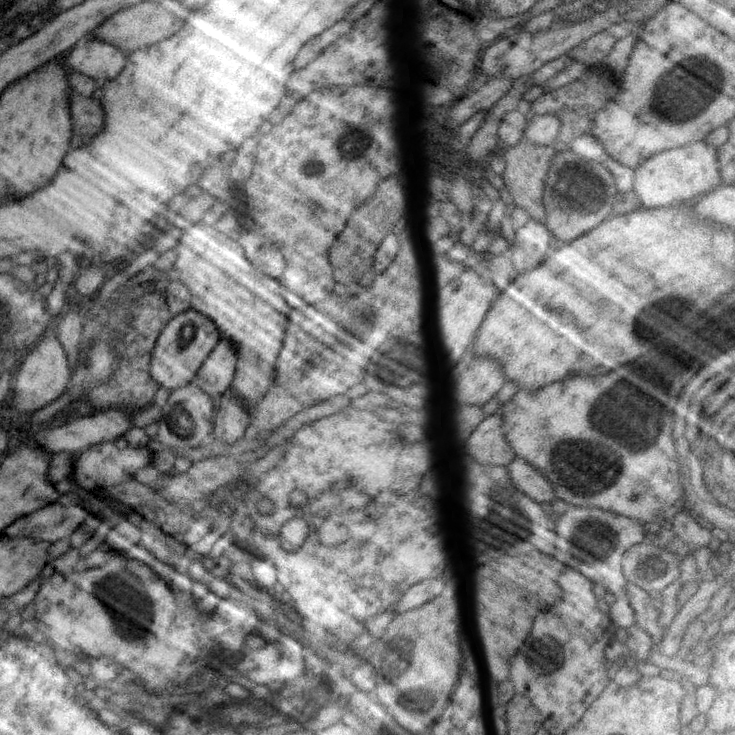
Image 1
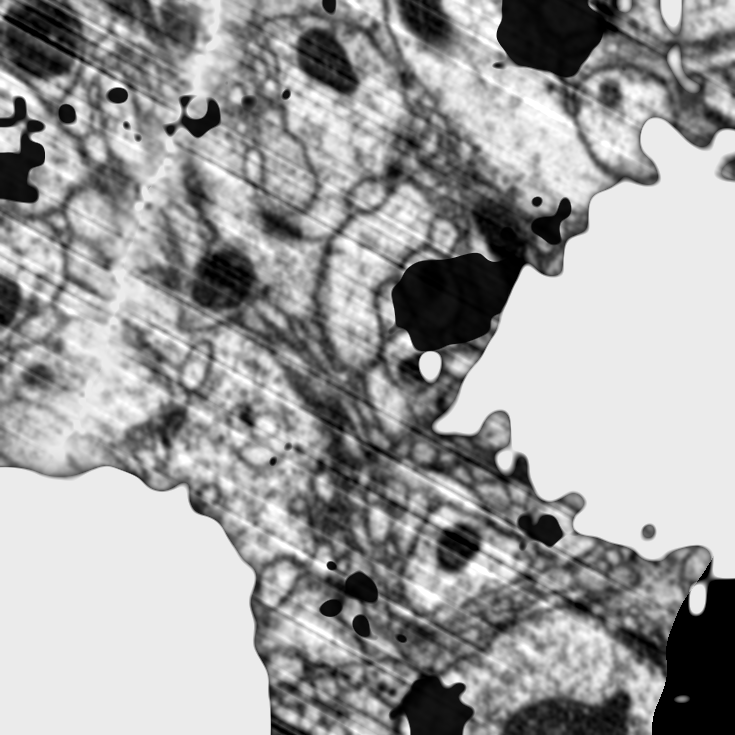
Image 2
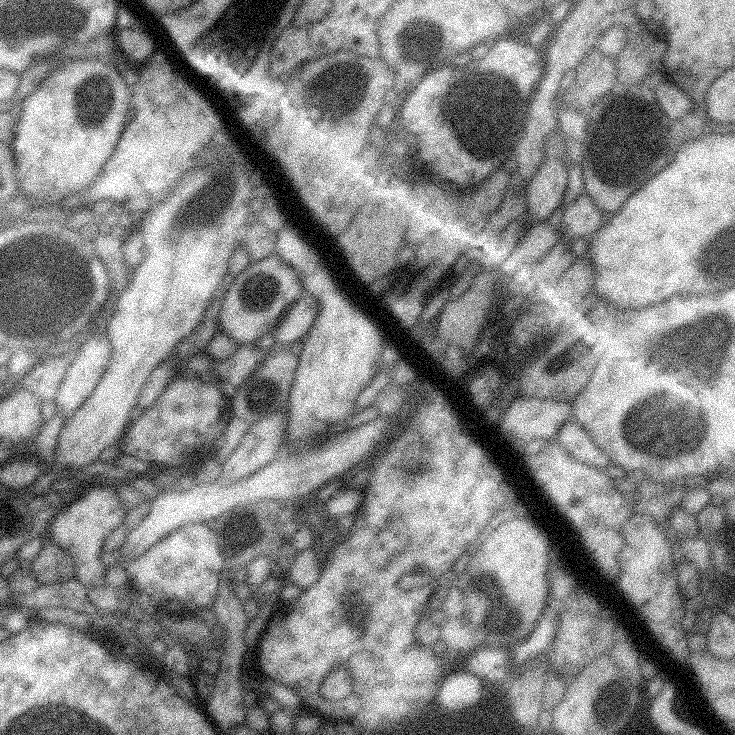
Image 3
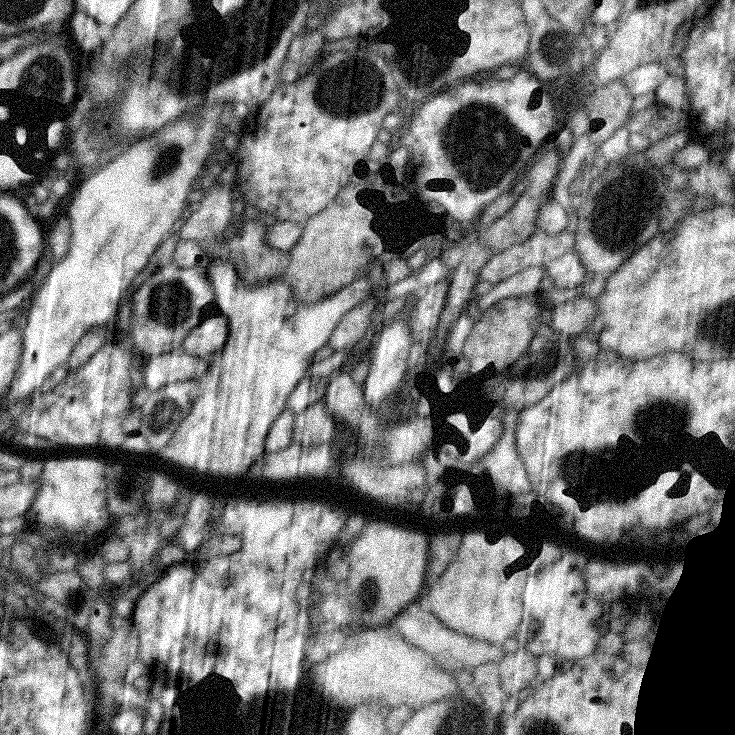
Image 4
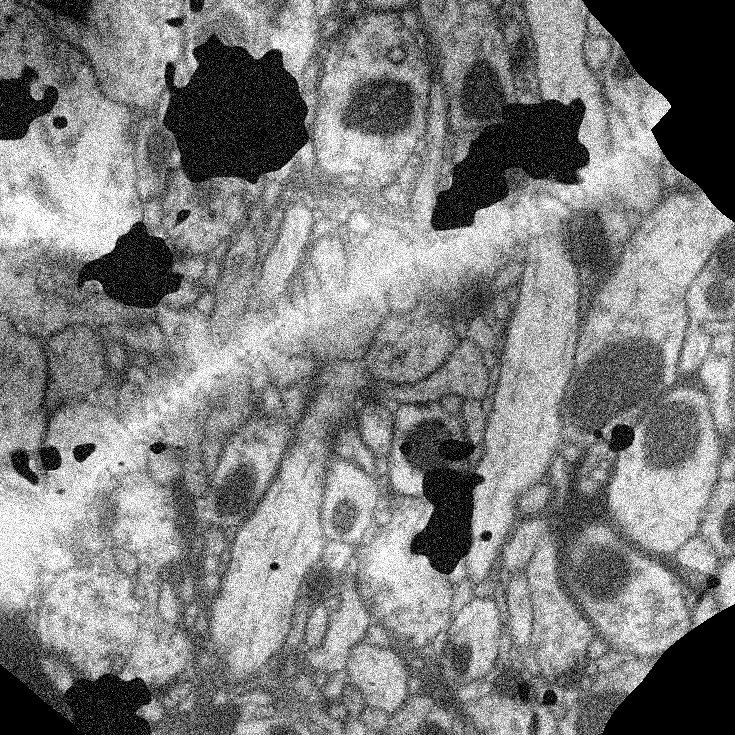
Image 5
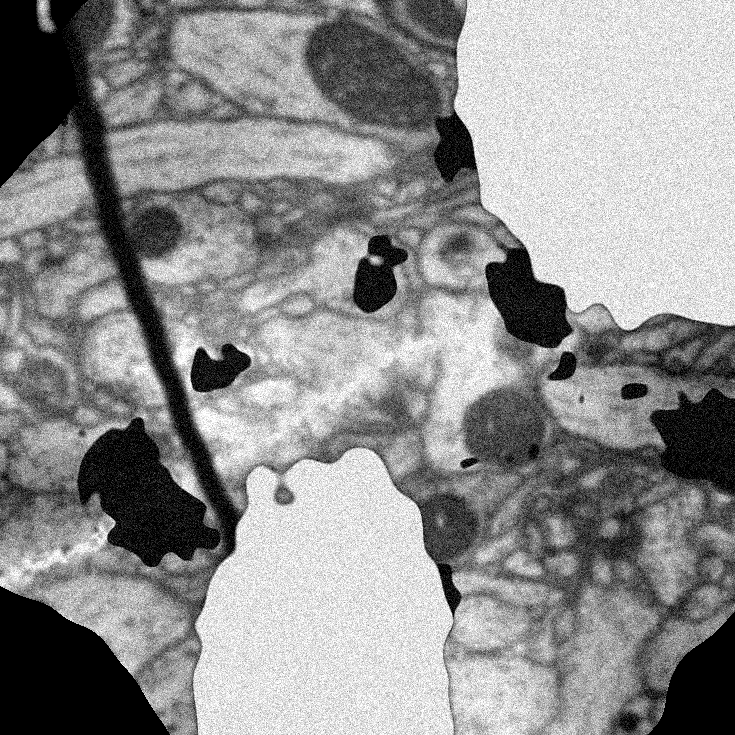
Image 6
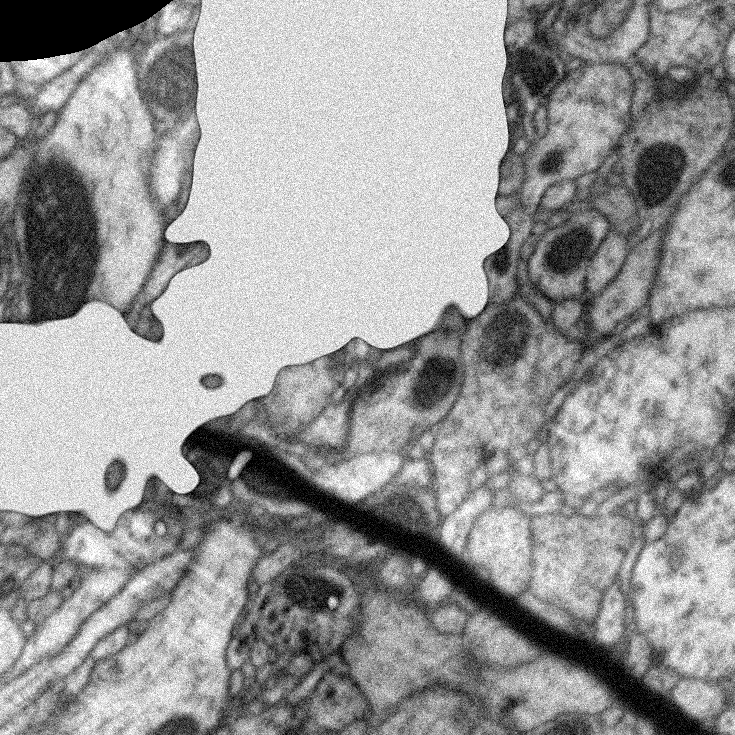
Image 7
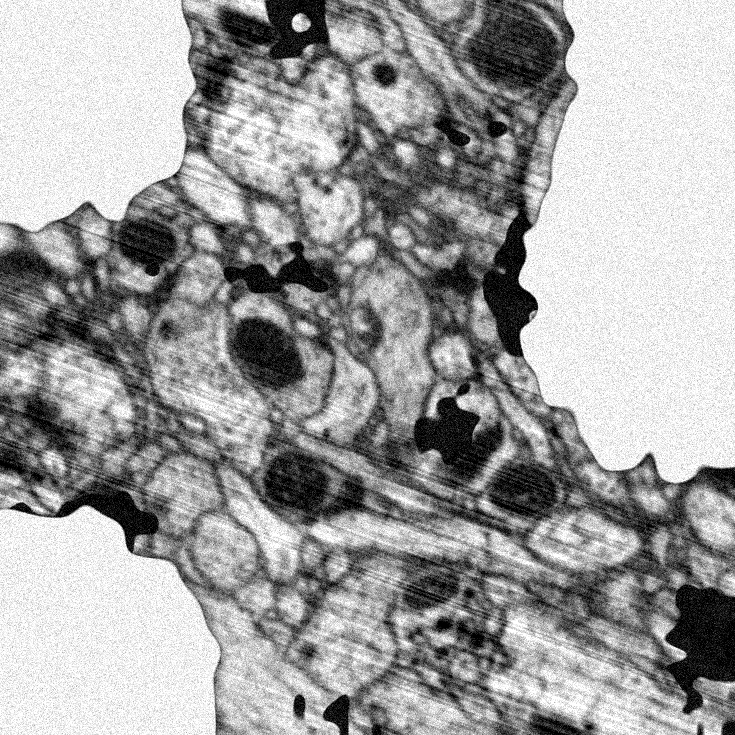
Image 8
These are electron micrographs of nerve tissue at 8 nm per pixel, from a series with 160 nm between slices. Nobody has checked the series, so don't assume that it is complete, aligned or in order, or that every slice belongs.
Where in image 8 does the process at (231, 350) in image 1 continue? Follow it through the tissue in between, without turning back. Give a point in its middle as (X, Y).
(453, 358)

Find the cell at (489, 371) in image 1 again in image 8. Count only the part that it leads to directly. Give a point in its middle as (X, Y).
(94, 226)

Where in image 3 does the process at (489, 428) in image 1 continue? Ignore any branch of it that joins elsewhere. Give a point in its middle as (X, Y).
(529, 419)

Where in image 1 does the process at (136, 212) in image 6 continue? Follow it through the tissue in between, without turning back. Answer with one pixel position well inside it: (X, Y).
(318, 167)

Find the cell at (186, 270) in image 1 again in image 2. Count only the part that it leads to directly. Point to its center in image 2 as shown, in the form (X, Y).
(367, 252)

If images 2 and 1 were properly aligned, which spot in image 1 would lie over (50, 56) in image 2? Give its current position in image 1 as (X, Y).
(573, 210)

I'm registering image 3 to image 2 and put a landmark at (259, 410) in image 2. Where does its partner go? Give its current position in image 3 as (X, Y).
(405, 438)

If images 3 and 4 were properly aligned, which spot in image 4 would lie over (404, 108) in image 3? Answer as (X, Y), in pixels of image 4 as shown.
(406, 121)

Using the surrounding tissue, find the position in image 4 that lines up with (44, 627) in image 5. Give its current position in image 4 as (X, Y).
(272, 681)

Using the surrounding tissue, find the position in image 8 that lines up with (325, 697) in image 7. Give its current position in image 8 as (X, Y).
(405, 697)

